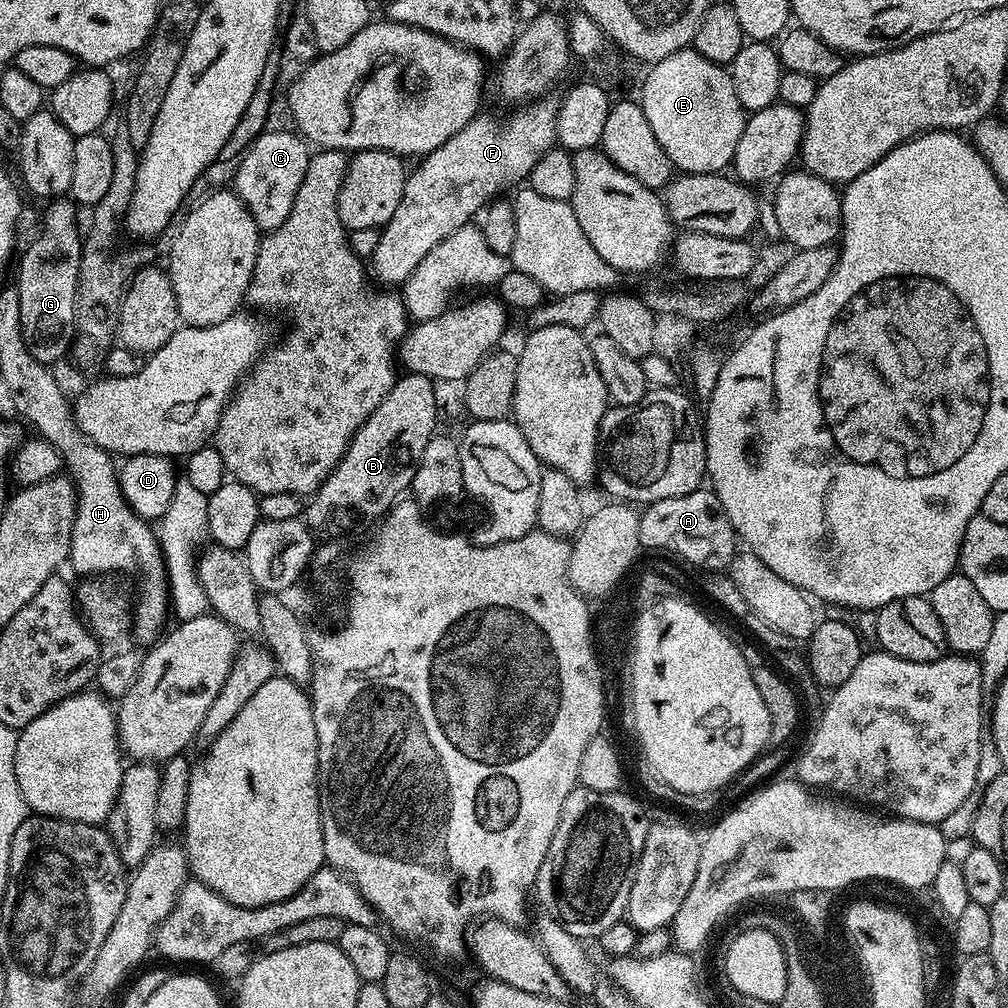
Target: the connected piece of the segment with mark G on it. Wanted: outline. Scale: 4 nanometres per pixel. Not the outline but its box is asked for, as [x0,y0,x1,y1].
[14,198,82,366]

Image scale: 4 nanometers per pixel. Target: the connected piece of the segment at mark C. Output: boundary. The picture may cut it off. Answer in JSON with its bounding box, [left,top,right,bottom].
[234,130,310,233]

